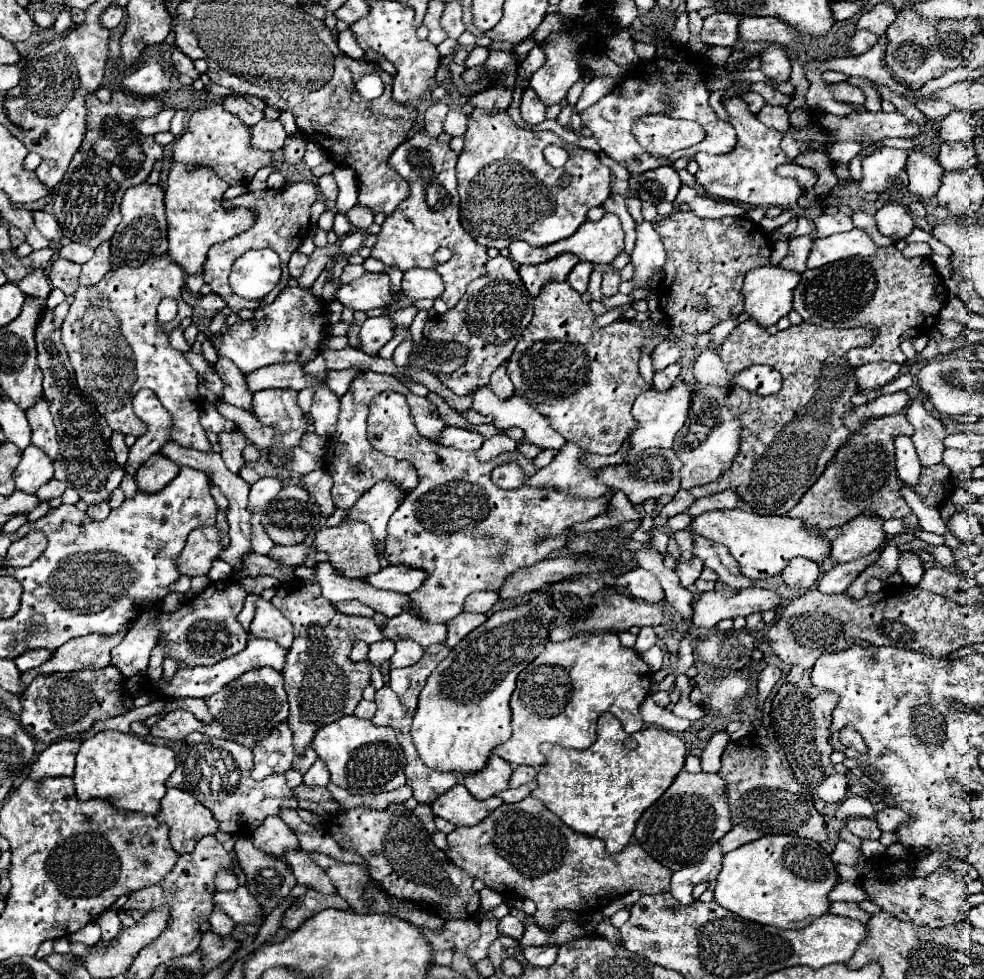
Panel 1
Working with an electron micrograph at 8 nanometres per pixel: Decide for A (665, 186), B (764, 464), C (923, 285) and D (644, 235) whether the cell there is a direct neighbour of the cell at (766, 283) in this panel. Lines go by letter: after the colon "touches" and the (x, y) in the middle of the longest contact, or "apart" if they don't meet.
A: apart
B: touches (757, 322)
C: touches (793, 291)
D: apart

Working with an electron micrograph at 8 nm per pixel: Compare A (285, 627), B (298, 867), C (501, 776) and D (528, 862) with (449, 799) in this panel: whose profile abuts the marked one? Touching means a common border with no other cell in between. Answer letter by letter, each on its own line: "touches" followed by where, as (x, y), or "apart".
A: apart
B: apart
C: touches (473, 795)
D: touches (481, 820)

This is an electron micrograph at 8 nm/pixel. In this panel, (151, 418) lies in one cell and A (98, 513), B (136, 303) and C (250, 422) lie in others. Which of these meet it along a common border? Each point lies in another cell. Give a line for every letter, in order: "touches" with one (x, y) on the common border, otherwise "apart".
A: apart
B: touches (160, 404)
C: apart

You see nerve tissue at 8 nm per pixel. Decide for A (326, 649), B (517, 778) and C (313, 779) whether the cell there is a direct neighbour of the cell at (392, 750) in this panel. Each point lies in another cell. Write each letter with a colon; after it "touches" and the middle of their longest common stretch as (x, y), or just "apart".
A: touches (322, 727)
B: apart
C: touches (326, 766)

